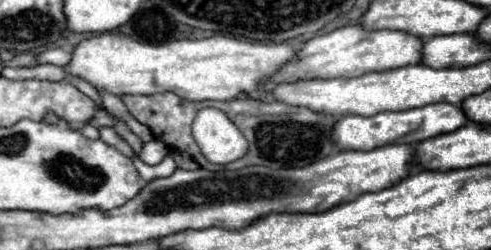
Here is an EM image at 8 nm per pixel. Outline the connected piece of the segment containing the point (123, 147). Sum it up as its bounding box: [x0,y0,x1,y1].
[99,127,135,157]

